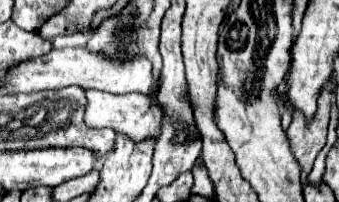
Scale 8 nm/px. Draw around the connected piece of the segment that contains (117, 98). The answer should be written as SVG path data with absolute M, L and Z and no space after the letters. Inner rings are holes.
M86 91L88 97L88 111L86 111L86 125L90 127L110 127L116 133L126 135L130 141L148 141L148 139L158 139L162 133L162 123L164 123L164 109L162 103L146 97L142 93L126 93L126 95L112 95L112 93L102 93L102 91Z

